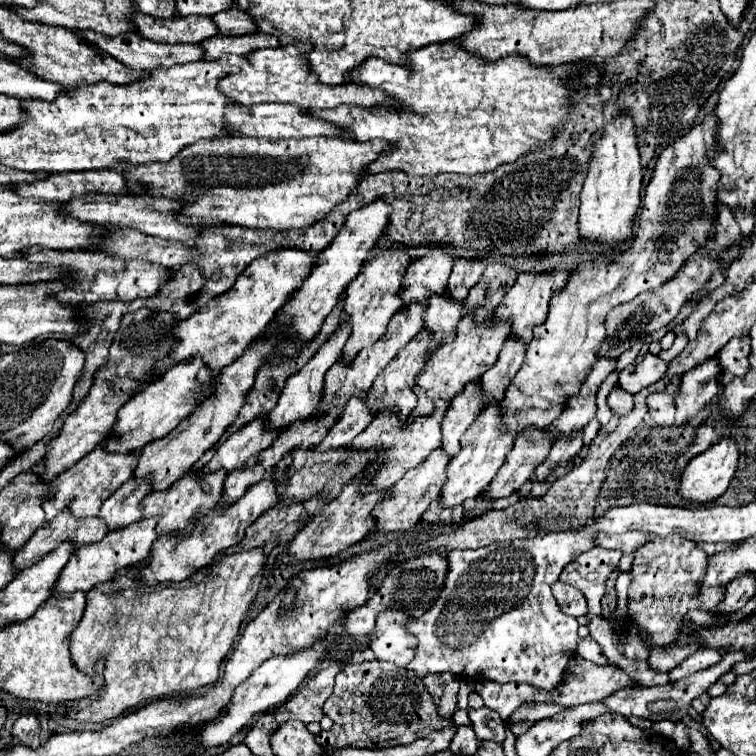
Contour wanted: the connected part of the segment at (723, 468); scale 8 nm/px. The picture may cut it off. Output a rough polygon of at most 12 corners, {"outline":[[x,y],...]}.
{"outline":[[722,438],[688,462],[678,492],[706,504],[738,468],[736,440]]}

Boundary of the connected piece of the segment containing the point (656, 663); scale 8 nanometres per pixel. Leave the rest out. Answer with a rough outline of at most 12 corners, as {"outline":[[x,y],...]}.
{"outline":[[692,642],[684,648],[654,648],[648,656],[650,668],[670,672],[680,660],[698,650]]}

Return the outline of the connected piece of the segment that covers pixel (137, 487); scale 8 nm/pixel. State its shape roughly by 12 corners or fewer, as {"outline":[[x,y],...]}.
{"outline":[[148,478],[124,482],[100,508],[110,530],[138,522]]}

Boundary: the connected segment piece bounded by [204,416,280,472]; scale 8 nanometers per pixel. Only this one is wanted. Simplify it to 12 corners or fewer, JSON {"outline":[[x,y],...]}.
{"outline":[[258,416],[216,450],[204,472],[242,468],[280,432]]}

